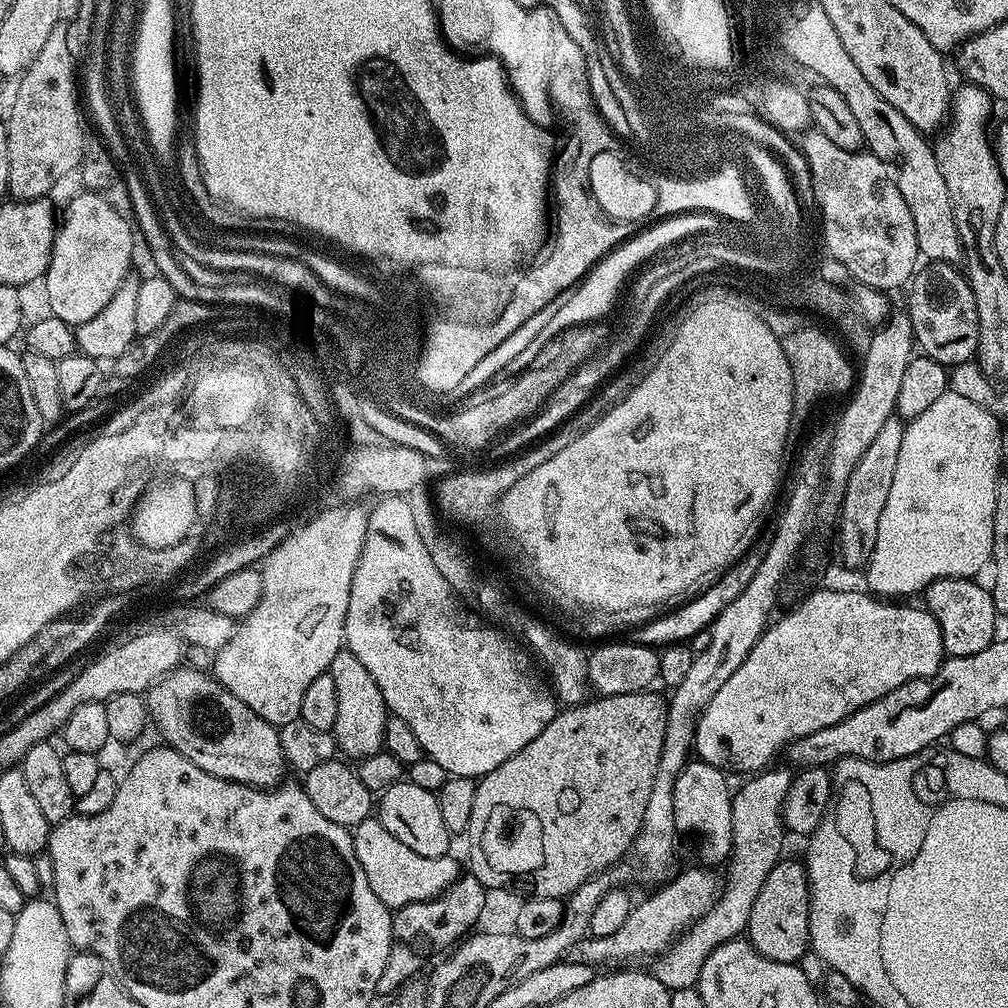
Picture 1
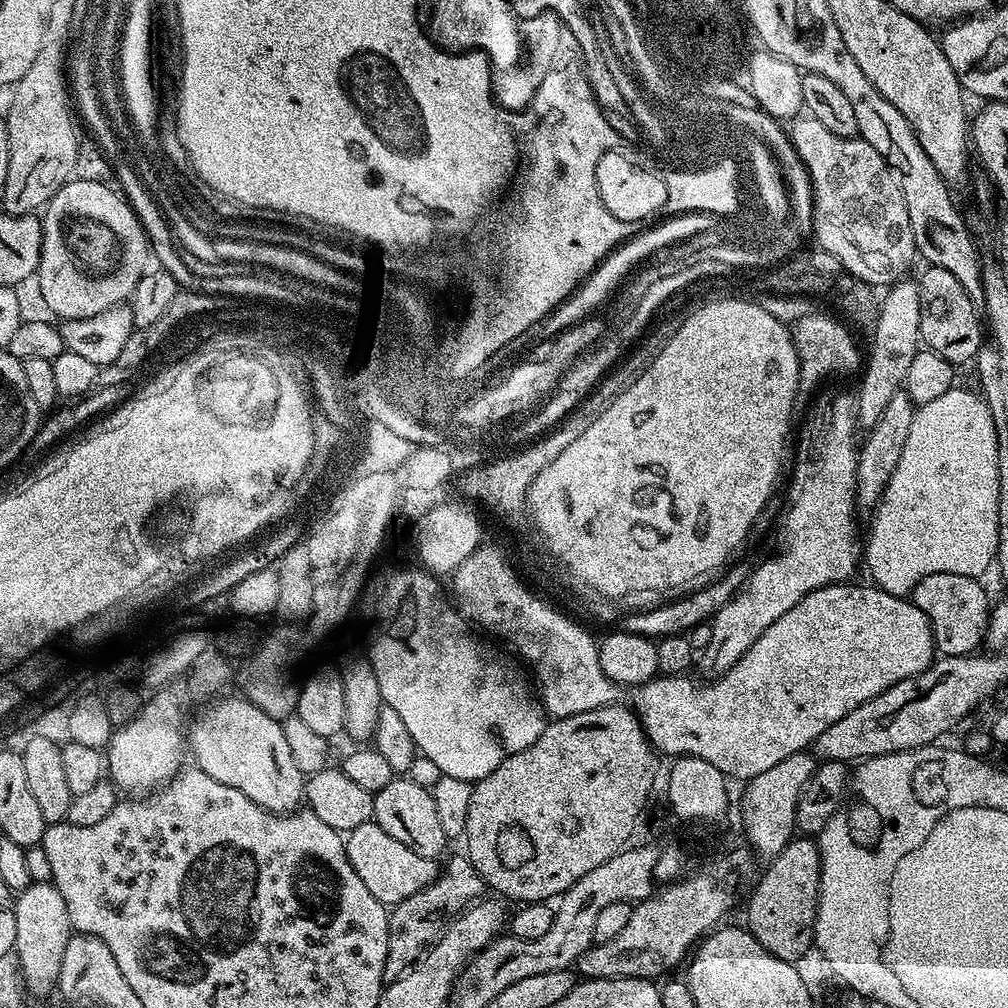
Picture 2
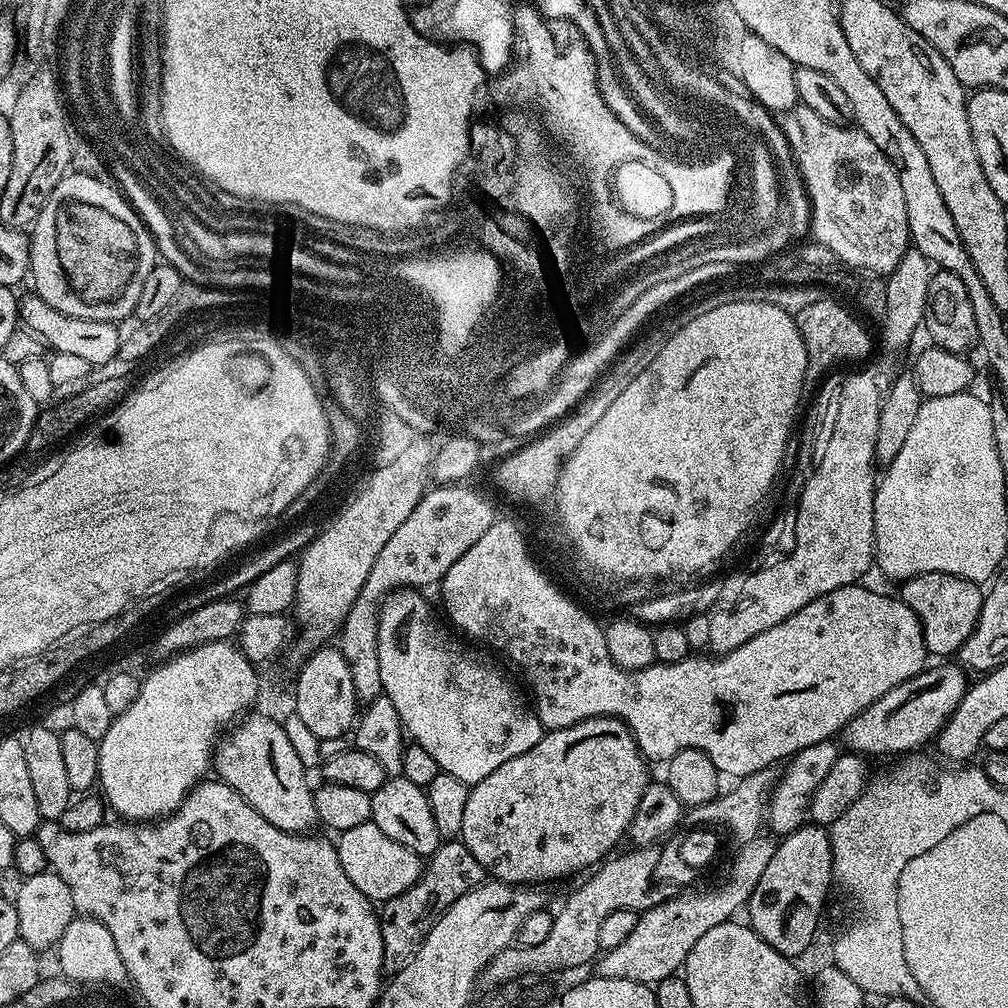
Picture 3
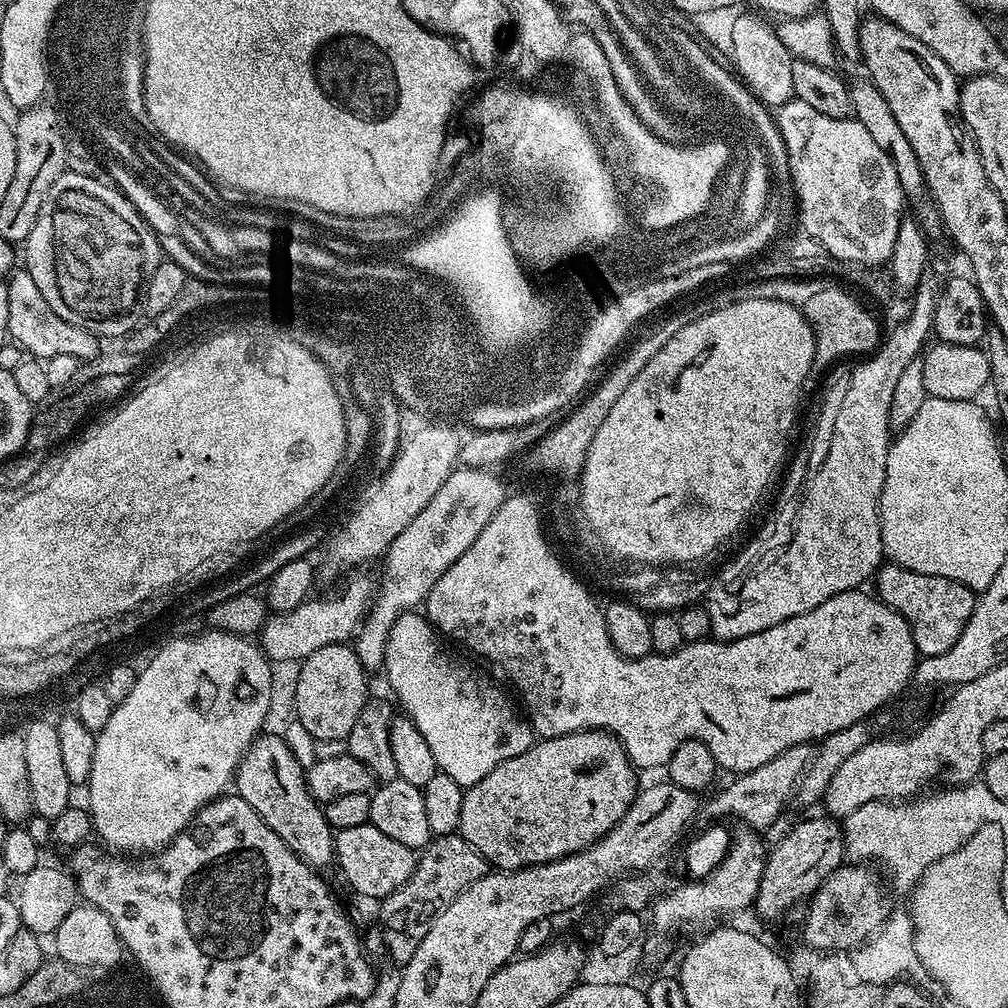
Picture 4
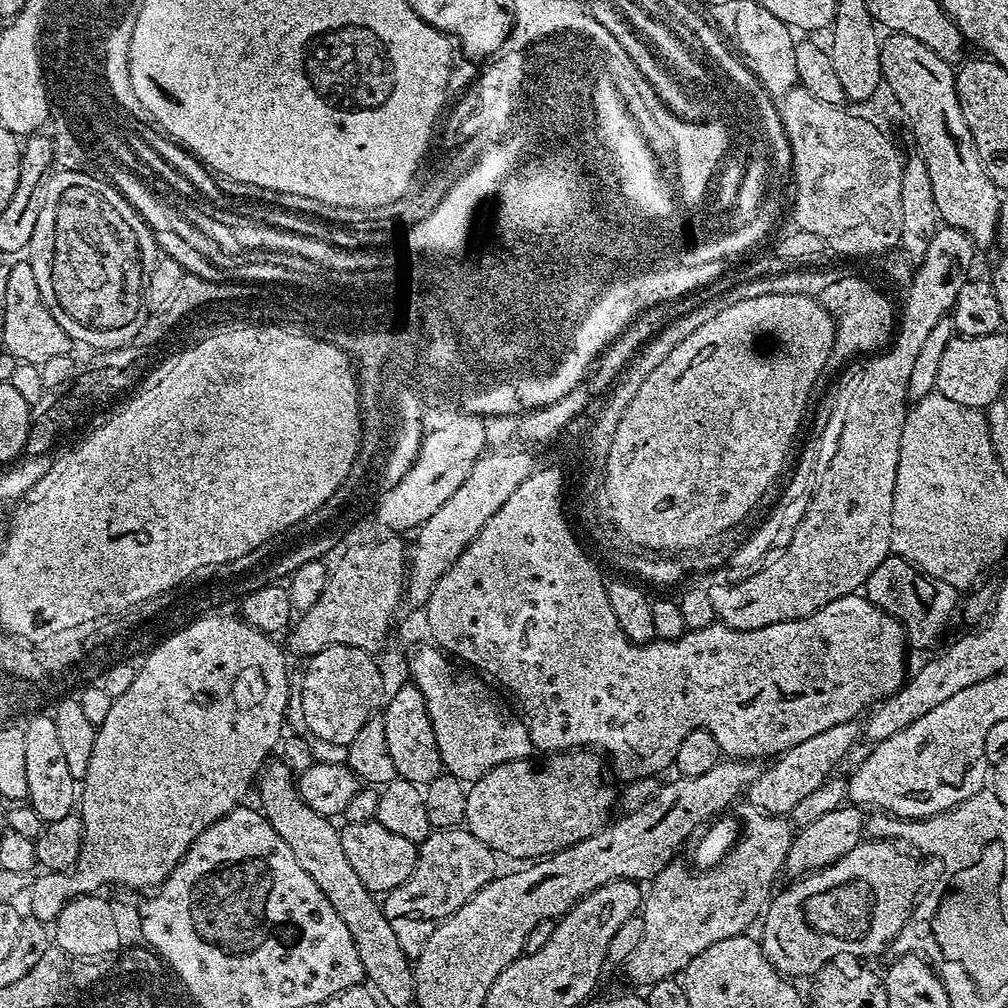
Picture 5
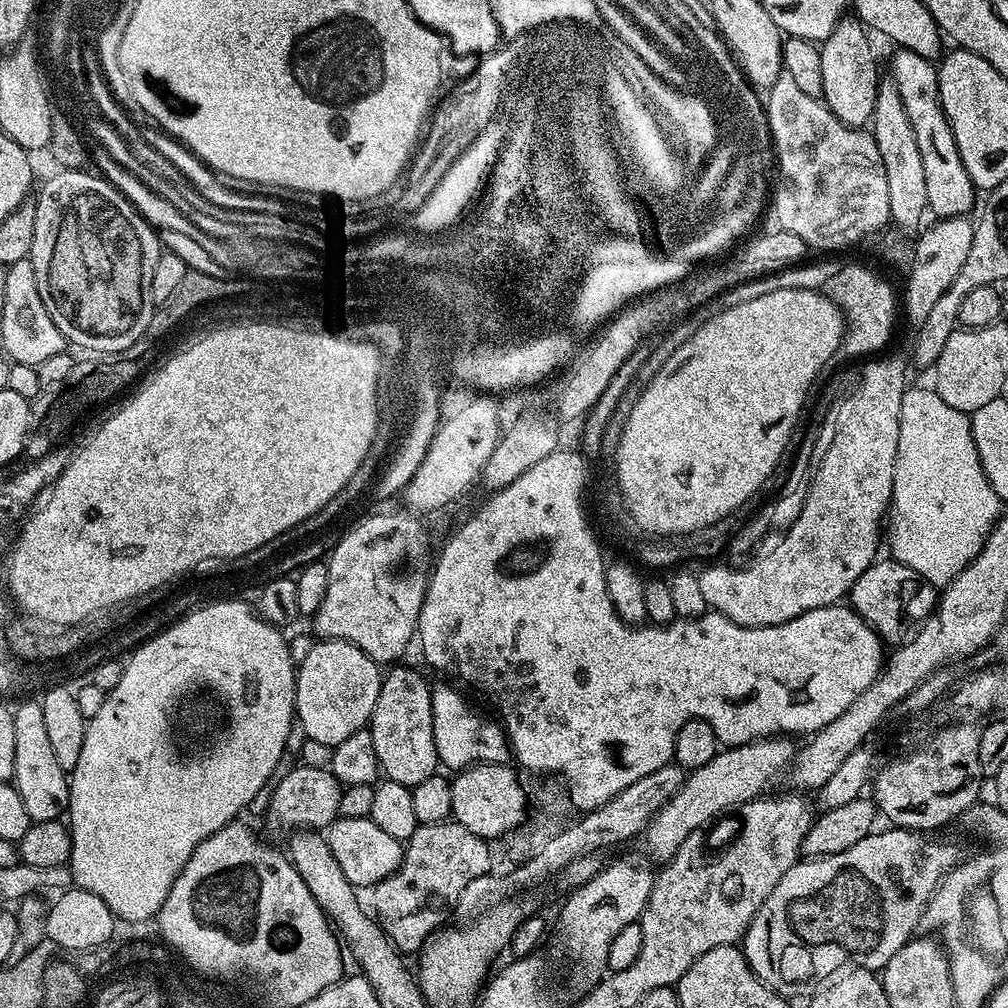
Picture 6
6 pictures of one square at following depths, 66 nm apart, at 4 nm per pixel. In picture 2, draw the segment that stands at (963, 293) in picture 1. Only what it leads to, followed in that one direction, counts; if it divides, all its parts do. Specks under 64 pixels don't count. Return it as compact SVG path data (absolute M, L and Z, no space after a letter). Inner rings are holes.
M931 266L925 267L925 269L925 272L918 276L921 298L920 338L923 347L927 351L946 358L946 362L950 362L954 366L961 366L960 364L966 363L967 360L968 363L975 361L982 343L982 320L978 315L978 310L970 302L970 294L966 294L966 290L962 290L958 278L954 278L954 274L950 274L947 270Z

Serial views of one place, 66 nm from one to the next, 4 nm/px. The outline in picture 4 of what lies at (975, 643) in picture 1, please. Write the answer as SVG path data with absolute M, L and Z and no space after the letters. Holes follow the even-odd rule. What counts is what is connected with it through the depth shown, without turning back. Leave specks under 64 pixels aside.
M891 562L885 563L874 577L875 595L890 610L902 614L914 634L914 646L921 657L946 654L958 638L962 638L962 630L966 630L966 622L970 622L970 614L974 614L977 593L967 588L962 582L954 582L950 578L918 574L906 570Z

